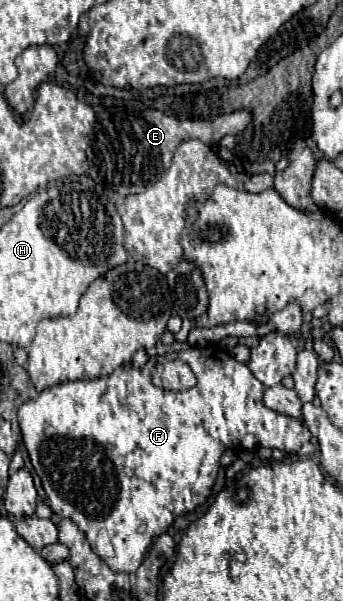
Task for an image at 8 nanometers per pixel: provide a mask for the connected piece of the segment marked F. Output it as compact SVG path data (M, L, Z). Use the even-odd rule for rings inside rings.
M192 346L174 352L172 358L180 358L192 368L198 378L194 388L186 392L156 388L150 376L156 360L150 360L144 368L120 366L110 376L96 380L60 382L18 408L22 440L48 494L50 508L58 516L74 520L94 552L114 572L136 572L152 542L178 516L192 512L208 500L220 470L220 456L226 448L252 450L264 446L292 454L310 440L310 432L300 420L264 406L264 384L226 350L218 346ZM102 548L114 548L114 554L102 556Z

